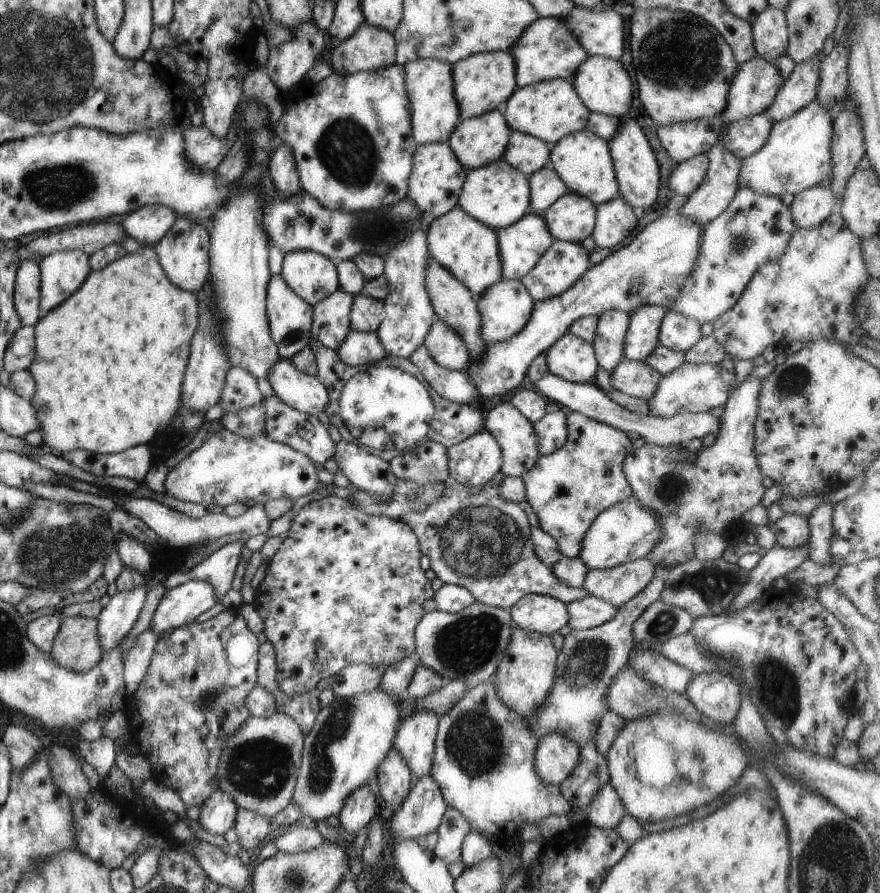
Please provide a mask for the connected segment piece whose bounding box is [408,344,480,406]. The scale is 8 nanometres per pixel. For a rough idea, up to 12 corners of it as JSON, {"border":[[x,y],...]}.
{"border":[[423,344],[408,360],[439,398],[465,406],[479,398],[464,371],[437,366]]}

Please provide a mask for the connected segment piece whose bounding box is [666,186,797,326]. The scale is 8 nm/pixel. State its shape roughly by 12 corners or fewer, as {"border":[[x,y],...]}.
{"border":[[739,186],[703,227],[666,309],[714,322],[796,228],[778,197]]}

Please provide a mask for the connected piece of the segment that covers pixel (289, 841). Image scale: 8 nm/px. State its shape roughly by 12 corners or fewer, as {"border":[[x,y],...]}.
{"border":[[291,826],[270,841],[279,852],[299,853],[324,842],[316,829]]}

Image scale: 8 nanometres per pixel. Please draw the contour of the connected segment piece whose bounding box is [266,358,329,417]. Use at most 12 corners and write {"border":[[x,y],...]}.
{"border":[[277,360],[266,379],[289,408],[315,417],[329,392],[316,377]]}

